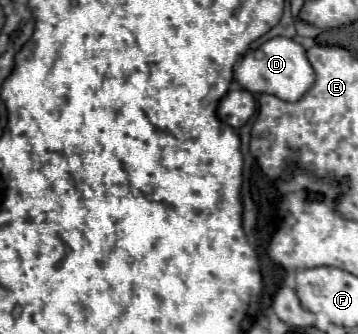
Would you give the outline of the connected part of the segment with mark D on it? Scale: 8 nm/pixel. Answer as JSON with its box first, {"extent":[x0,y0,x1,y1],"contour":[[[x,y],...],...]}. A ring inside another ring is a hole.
{"extent":[234,37,314,101],"contour":[[[274,37],[262,43],[258,49],[248,51],[234,67],[236,81],[250,93],[274,95],[282,101],[298,101],[314,83],[314,71],[306,59],[306,51],[292,39]]]}

